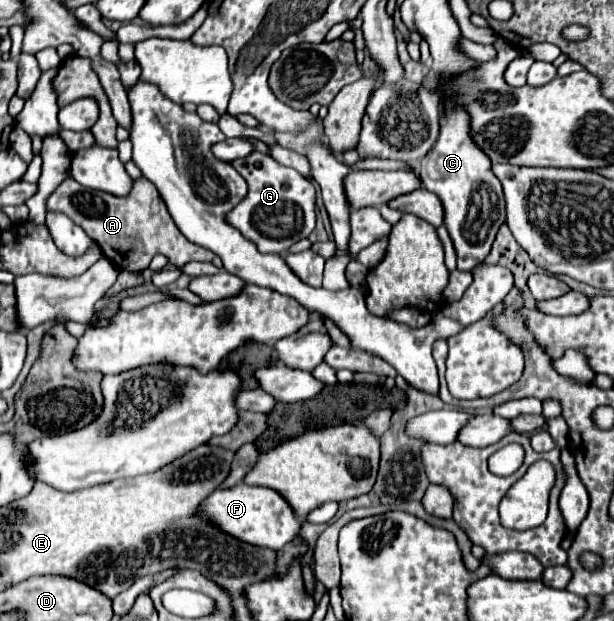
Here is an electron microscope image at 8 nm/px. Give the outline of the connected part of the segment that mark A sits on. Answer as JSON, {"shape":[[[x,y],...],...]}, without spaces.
{"shape":[[[66,177],[66,181],[62,181],[58,189],[50,195],[48,209],[66,213],[76,225],[80,225],[88,233],[90,239],[94,239],[102,247],[104,255],[122,269],[144,271],[150,265],[152,257],[158,253],[166,255],[174,267],[184,267],[190,261],[212,261],[214,259],[214,253],[188,241],[180,233],[160,193],[146,177],[134,179],[132,191],[128,193],[128,197],[116,197],[110,193],[102,193],[102,191],[88,191],[80,183],[76,183],[72,177]]]}

